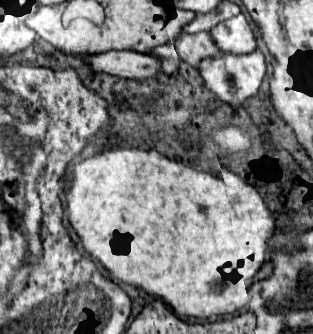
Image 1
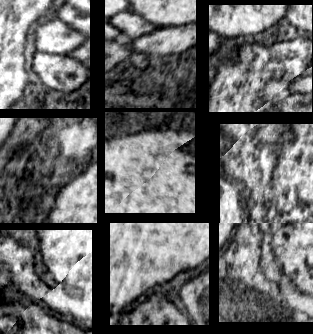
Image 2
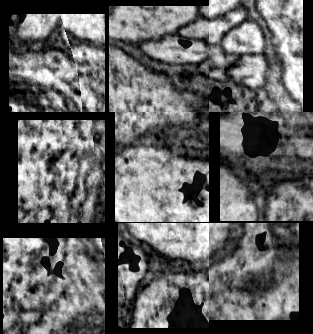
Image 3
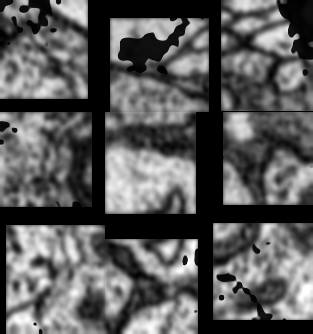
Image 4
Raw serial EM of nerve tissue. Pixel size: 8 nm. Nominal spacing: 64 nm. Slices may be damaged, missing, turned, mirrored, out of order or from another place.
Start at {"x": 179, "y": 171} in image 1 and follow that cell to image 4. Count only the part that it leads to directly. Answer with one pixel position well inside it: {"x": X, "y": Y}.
{"x": 124, "y": 182}

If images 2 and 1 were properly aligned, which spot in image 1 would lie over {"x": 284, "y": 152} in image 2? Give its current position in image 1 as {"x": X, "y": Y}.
{"x": 32, "y": 141}

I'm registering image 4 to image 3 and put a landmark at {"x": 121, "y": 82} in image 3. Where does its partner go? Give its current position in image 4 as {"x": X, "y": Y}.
{"x": 127, "y": 100}

